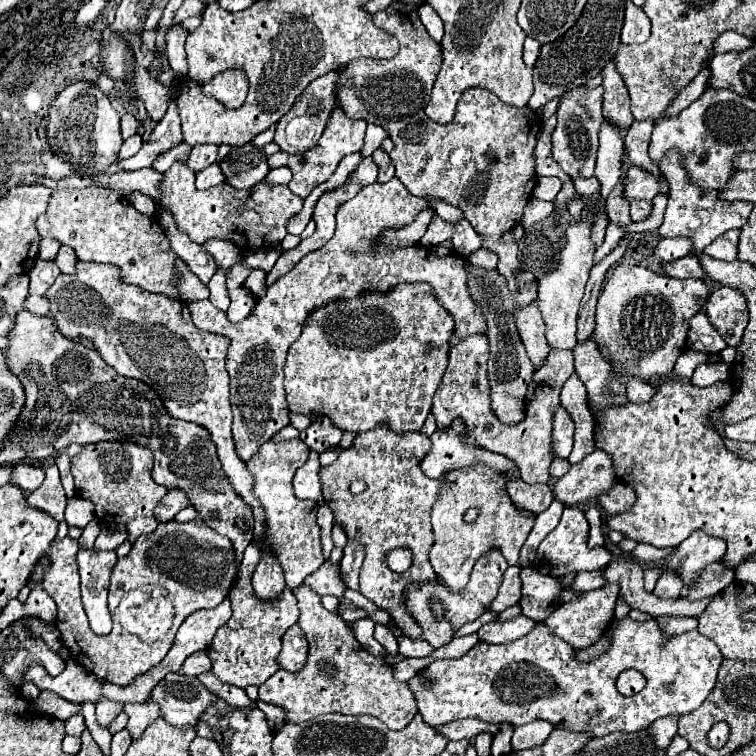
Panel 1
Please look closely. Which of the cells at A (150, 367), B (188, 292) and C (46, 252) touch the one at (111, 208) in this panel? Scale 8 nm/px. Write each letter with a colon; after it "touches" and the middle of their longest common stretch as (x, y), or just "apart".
A: touches (129, 283)
B: touches (178, 277)
C: touches (52, 238)

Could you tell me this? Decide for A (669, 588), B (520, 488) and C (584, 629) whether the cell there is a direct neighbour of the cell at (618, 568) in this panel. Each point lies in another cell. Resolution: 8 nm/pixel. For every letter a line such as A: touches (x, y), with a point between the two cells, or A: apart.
A: touches (666, 598)
B: apart
C: touches (617, 584)

